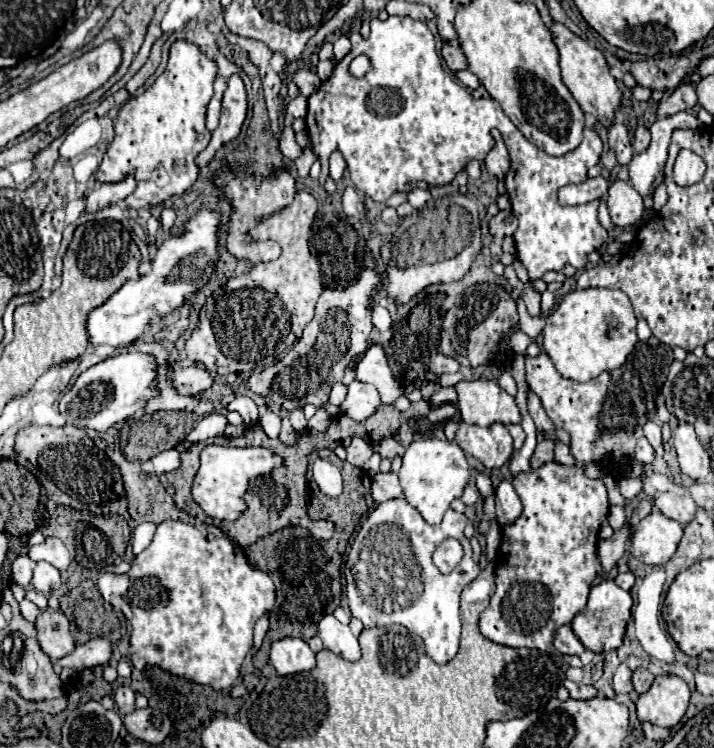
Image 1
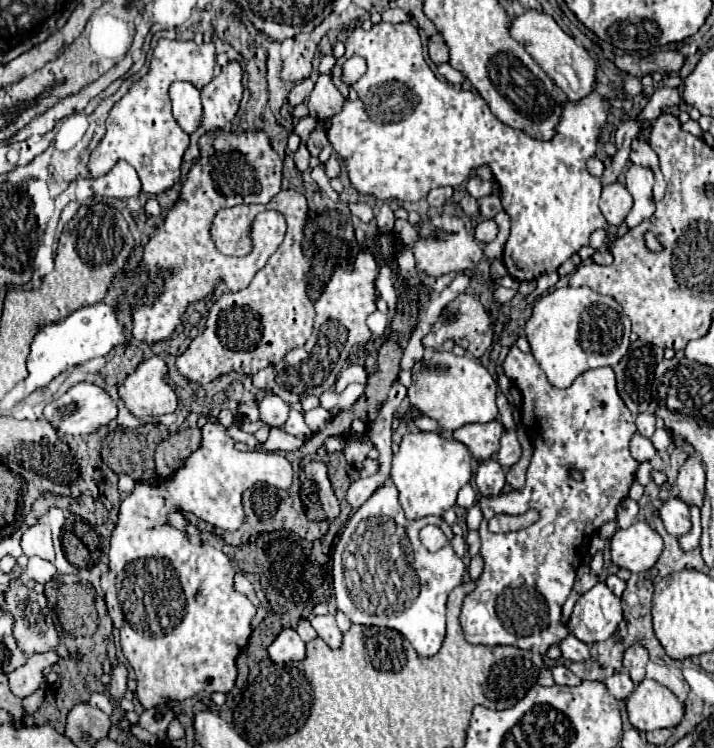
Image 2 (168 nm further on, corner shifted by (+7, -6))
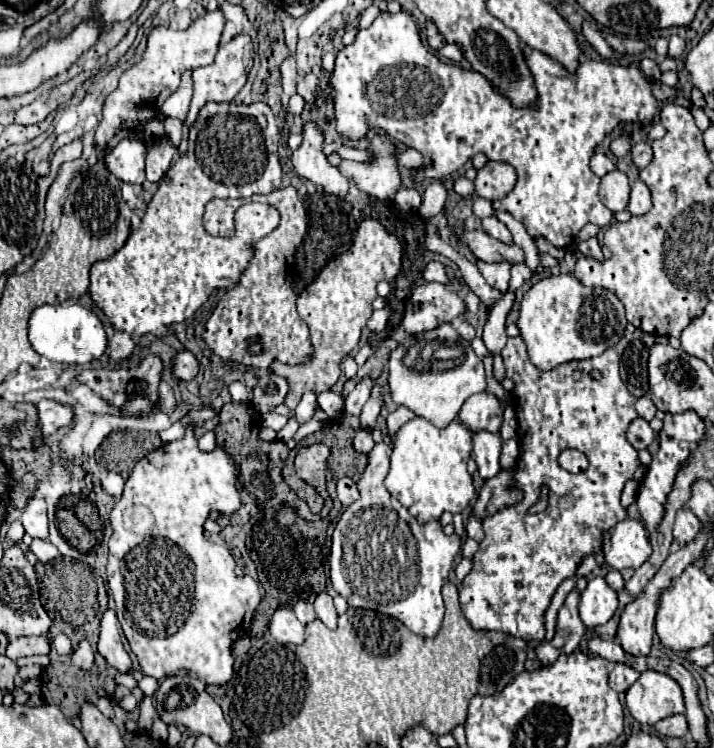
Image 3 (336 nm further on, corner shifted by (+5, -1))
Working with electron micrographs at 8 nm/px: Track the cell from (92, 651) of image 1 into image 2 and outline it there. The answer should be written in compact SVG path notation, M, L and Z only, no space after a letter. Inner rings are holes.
M55 651L30 656L25 667L19 667L17 671L13 671L13 675L9 675L11 693L19 699L25 699L38 689L45 690L42 671L47 666L55 665L57 661L59 656Z

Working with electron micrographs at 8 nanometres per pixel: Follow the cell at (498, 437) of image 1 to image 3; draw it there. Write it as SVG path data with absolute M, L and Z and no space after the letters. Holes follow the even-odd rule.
M491 392L473 394L459 410L459 422L463 422L469 430L489 430L499 432L503 422L503 404Z

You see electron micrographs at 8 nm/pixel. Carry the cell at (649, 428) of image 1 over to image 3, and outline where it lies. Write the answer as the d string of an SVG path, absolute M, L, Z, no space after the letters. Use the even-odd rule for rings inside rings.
M645 394L645 396L641 396L641 398L637 400L637 412L639 412L639 416L641 416L641 418L645 418L647 422L651 422L651 420L653 420L653 416L655 416L657 408L655 408L655 404L651 402L649 394Z

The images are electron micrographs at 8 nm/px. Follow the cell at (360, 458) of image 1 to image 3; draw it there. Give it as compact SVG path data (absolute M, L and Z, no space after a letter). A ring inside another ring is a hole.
M357 430L355 440L353 440L353 446L355 446L357 452L363 452L363 454L371 452L371 448L375 446L375 442L371 438L371 432L369 430Z

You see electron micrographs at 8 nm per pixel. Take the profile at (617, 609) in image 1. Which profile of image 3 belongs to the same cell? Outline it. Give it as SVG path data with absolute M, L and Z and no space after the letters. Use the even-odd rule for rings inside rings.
M591 578L579 598L579 616L587 628L595 628L615 614L617 604L617 592L607 586L605 578Z

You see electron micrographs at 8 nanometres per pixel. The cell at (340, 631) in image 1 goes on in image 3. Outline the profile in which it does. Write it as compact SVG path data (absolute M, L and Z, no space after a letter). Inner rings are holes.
M327 592L317 594L317 598L315 598L315 612L317 612L317 618L327 628L335 628L337 626L337 612L335 612L335 606L333 606L333 598Z

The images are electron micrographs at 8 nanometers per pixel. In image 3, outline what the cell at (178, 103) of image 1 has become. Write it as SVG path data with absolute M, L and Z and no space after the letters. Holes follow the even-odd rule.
M221 8L197 18L187 30L169 30L165 26L155 26L147 36L147 48L141 60L121 74L119 86L107 96L103 104L103 120L95 134L97 148L103 152L113 150L119 138L123 136L121 132L123 122L137 120L137 124L141 124L139 120L147 118L143 116L145 112L143 108L151 108L151 104L163 104L163 100L179 88L181 74L185 70L195 70L199 66L211 64L215 58L215 50L219 48L223 26L225 18Z

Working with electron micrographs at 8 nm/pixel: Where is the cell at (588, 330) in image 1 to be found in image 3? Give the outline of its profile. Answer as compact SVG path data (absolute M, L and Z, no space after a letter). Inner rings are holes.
M553 274L535 282L523 294L517 320L529 360L541 370L603 354L625 334L625 324L625 308L615 294L605 288L587 288L571 274Z

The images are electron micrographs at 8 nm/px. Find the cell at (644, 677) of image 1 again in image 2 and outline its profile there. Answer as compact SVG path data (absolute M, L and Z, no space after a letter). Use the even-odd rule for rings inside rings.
M633 645L625 651L625 657L623 657L623 667L625 671L629 673L631 681L635 685L639 685L643 679L645 679L645 665L649 661L649 655L647 655L647 649L645 647L639 647L639 645Z

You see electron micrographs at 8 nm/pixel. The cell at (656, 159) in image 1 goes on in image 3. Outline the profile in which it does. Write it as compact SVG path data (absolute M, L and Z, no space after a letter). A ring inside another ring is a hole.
M639 178L631 188L631 198L629 198L627 210L633 216L641 216L647 210L651 210L651 192L647 190L647 186L643 186L643 182L639 182Z

